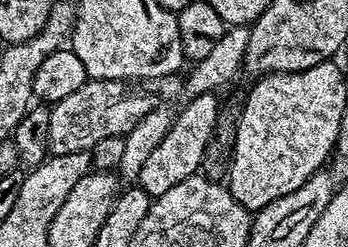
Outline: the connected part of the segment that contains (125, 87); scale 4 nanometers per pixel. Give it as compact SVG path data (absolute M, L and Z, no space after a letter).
M89 80L87 84L74 90L70 98L62 98L50 108L50 134L48 135L48 150L51 155L78 154L79 152L91 152L92 147L102 138L125 137L134 126L141 122L154 107L154 100L148 92L143 92L143 87L123 80Z

